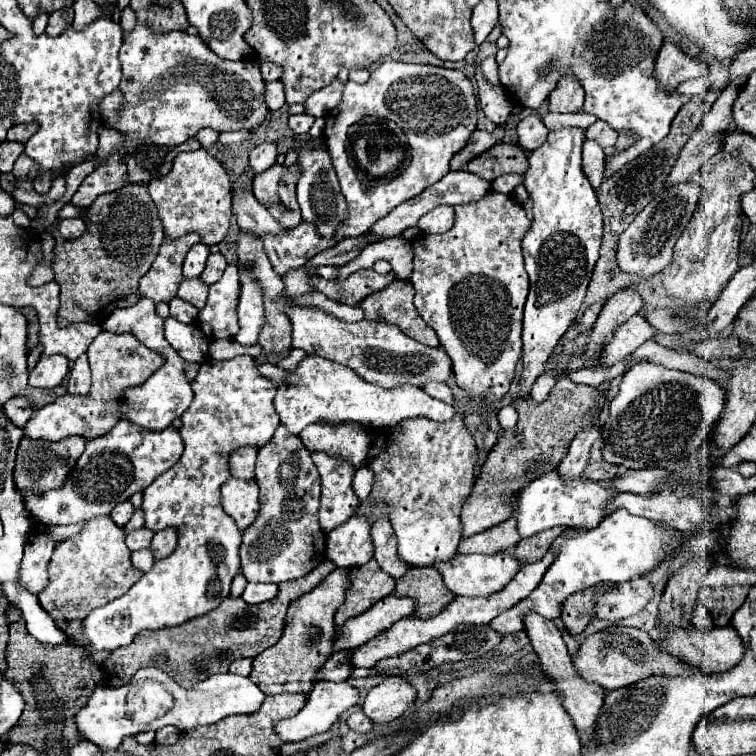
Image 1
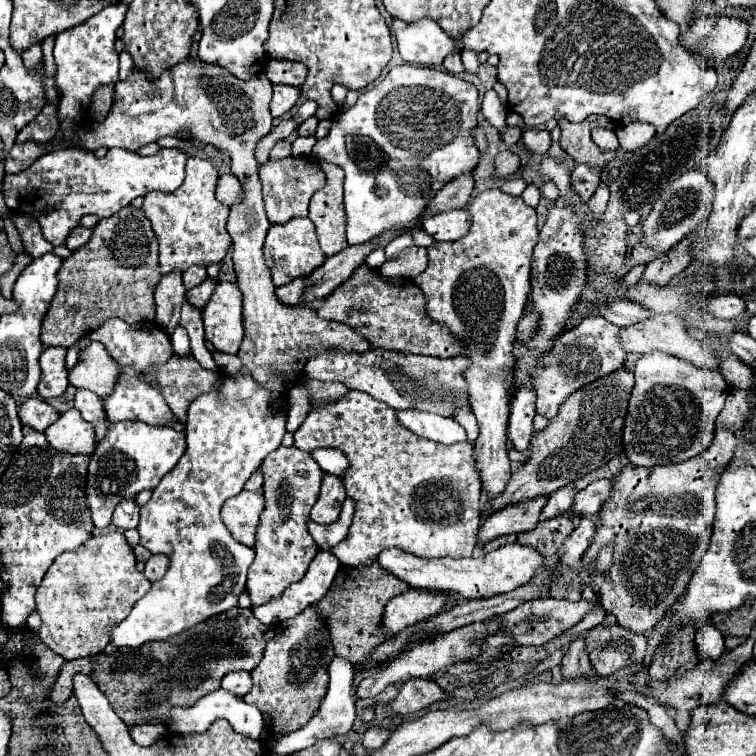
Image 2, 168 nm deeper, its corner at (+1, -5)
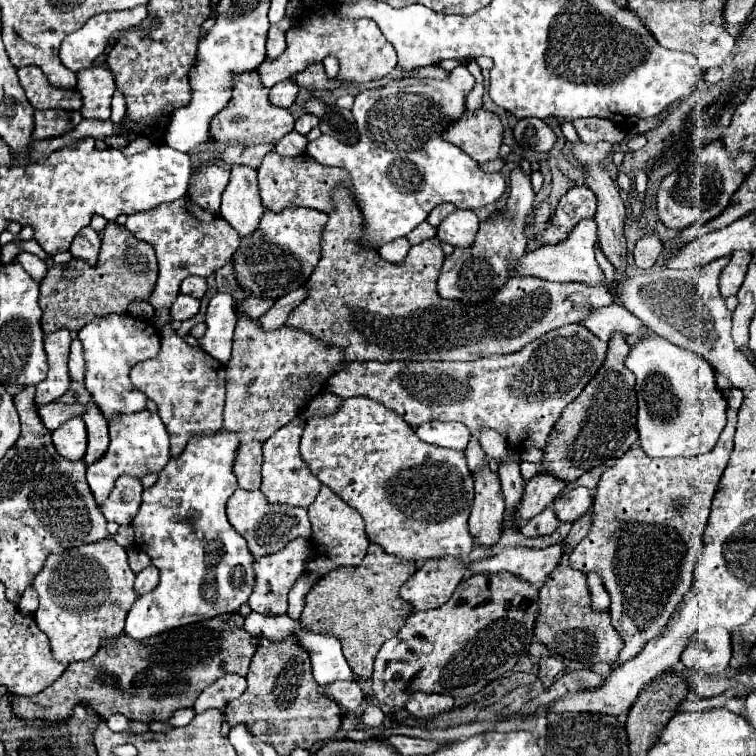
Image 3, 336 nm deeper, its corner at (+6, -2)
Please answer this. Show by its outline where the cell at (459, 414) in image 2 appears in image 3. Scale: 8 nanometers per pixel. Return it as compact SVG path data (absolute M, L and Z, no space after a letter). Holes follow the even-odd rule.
M484 430L480 432L480 444L484 448L484 452L488 454L488 458L496 460L498 464L504 464L504 460L508 460L508 446L506 446L506 440L494 432L494 430Z

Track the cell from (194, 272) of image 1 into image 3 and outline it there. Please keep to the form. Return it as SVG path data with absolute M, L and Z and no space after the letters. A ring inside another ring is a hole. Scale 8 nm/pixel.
M188 276L184 282L182 282L182 288L180 292L182 294L188 294L188 296L196 296L196 298L202 298L206 294L206 280L200 278L200 276Z

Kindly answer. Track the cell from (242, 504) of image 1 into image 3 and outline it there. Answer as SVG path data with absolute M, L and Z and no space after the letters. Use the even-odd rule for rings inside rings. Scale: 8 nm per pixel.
M236 490L226 506L228 520L238 534L242 534L248 542L254 558L268 556L272 552L282 550L294 538L310 538L310 520L306 508L294 508L288 504L270 504L260 490Z

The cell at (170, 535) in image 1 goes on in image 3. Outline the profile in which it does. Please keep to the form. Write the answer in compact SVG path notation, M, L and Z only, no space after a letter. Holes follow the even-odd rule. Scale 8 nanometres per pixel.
M148 566L140 574L136 574L134 590L138 594L146 594L146 592L152 592L156 588L156 584L158 584L158 570L154 566Z

